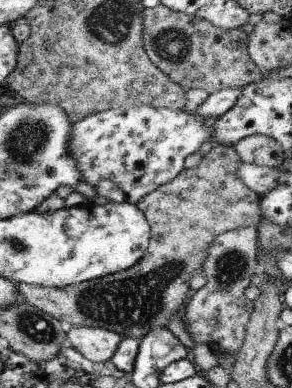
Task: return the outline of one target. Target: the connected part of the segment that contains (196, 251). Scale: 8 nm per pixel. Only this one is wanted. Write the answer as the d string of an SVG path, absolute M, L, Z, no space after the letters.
M213 144L196 167L182 168L174 179L158 186L135 203L148 222L149 238L144 255L128 269L66 287L42 287L42 285L16 283L18 293L22 295L24 301L36 309L40 309L59 322L64 321L74 327L98 327L114 331L121 337L136 339L144 337L150 329L166 327L168 319L178 311L178 306L186 303L190 278L195 271L202 269L207 247L216 239L216 236L240 227L258 226L259 195L250 191L234 175L236 167L240 164L233 146Z

